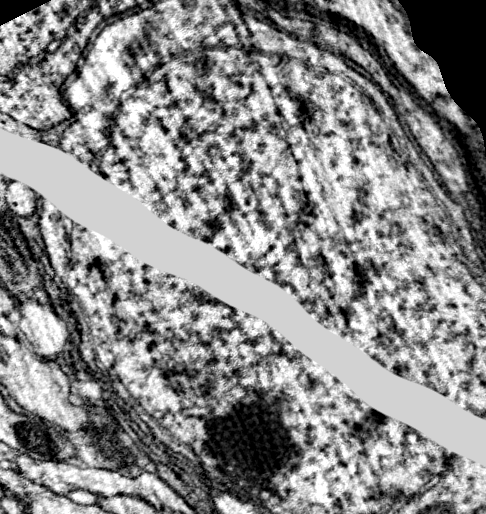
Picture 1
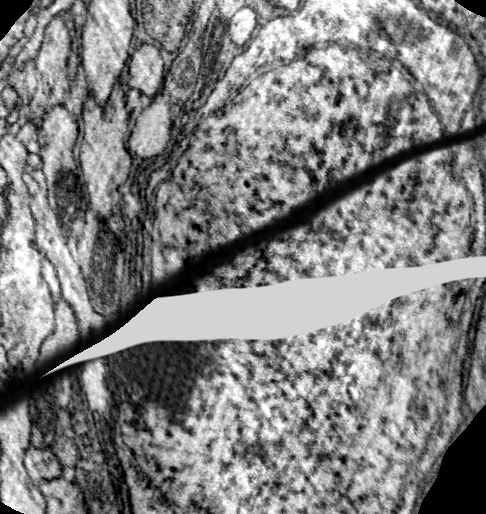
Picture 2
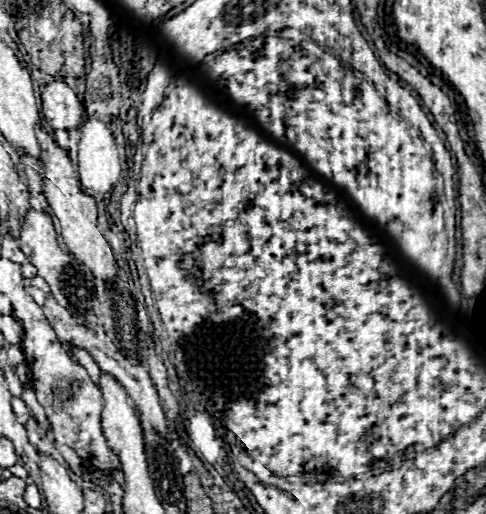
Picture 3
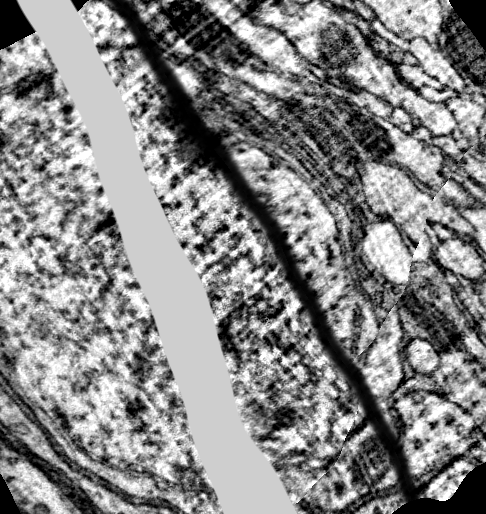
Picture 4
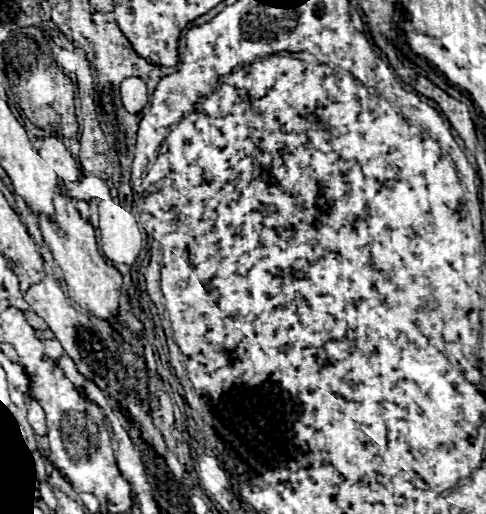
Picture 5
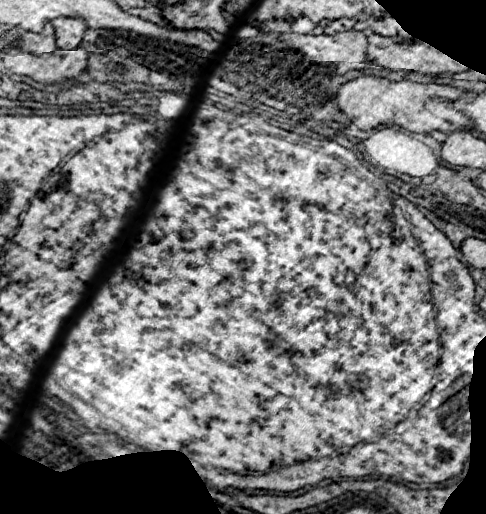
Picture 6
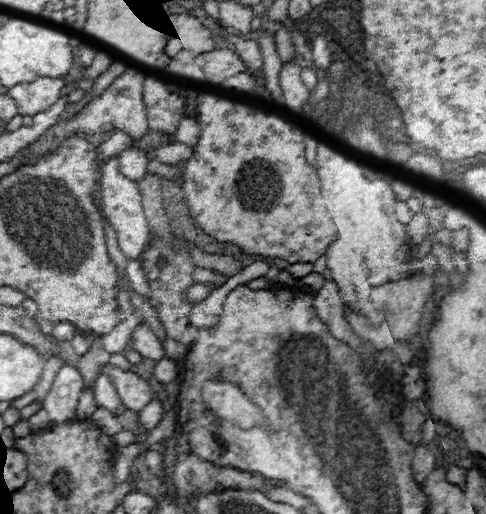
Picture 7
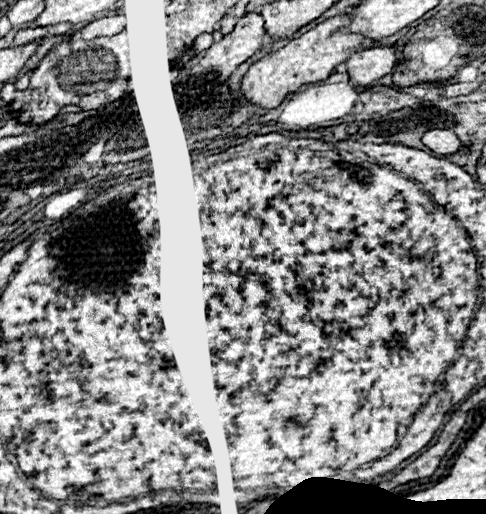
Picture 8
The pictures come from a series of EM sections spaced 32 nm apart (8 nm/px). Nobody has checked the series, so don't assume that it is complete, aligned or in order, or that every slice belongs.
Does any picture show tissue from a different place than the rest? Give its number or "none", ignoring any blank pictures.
7

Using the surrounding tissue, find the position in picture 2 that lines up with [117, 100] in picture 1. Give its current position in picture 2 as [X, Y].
[335, 37]

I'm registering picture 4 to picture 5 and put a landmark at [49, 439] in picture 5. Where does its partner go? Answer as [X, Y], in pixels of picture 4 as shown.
[361, 32]

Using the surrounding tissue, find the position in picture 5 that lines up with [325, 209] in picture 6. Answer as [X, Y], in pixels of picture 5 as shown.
[186, 246]

